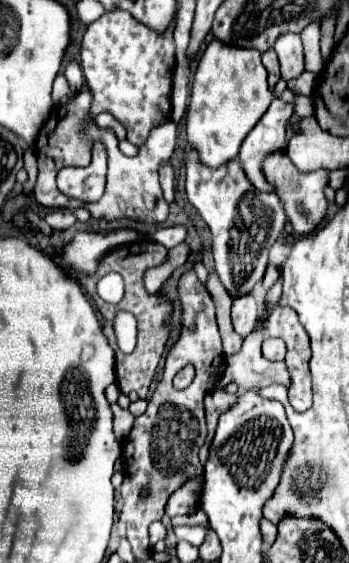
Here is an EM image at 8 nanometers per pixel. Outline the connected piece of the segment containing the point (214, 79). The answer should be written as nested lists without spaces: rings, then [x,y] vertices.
[[[216,38],[206,46],[192,82],[192,96],[186,118],[188,144],[200,152],[200,160],[218,168],[236,158],[242,140],[264,116],[274,94],[268,88],[268,72],[260,62],[260,52],[254,48],[236,48],[222,44]]]

